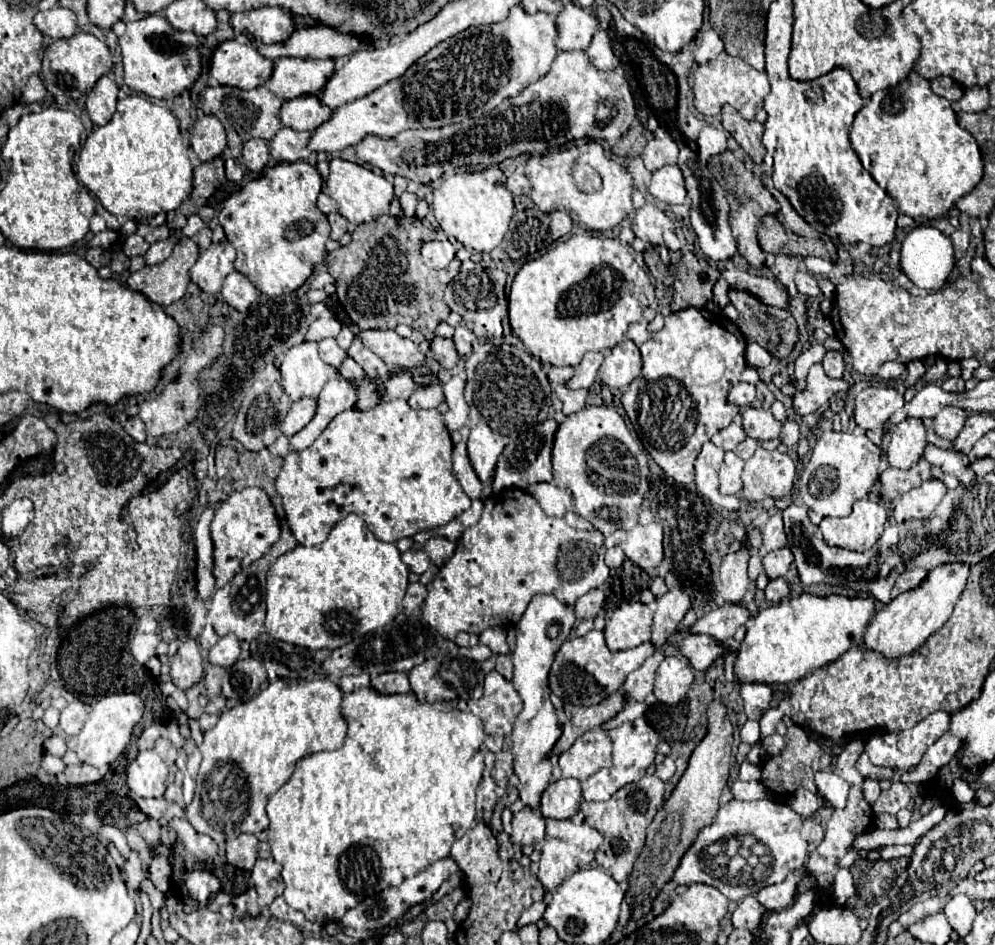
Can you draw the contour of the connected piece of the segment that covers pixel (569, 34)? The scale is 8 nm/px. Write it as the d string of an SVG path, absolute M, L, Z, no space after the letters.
M570 2L558 14L556 26L558 26L556 46L560 50L586 50L598 28L598 20L584 8Z

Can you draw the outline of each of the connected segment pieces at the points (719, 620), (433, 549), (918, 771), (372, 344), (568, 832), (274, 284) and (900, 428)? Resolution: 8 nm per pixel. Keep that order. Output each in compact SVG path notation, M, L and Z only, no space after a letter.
M726 604L720 606L706 616L698 618L692 624L692 634L708 634L718 642L726 642L734 636L734 632L746 624L750 612L742 604Z
M434 536L434 538L430 538L430 540L424 544L426 556L428 556L436 566L442 566L442 564L454 554L454 548L456 548L456 544L450 542L450 540L446 540L446 538L442 538L442 536Z
M946 732L946 734L942 734L928 750L926 750L926 754L922 756L922 760L920 760L920 764L912 770L912 772L906 772L906 774L902 774L902 782L914 782L914 784L918 784L918 782L928 782L928 780L932 780L934 776L936 776L936 772L940 770L940 768L944 768L954 756L956 756L956 752L958 752L958 748L962 746L962 742L952 734L952 732Z
M362 330L358 338L386 364L398 364L404 370L410 370L424 360L418 346L410 338L398 336L394 330Z
M546 820L546 842L542 846L540 858L540 872L538 880L542 882L544 890L554 890L558 884L564 882L566 876L572 876L576 870L588 866L594 860L598 846L602 844L602 834L588 826L586 822L576 824L572 820Z
M280 162L266 168L262 176L250 180L240 190L223 201L220 224L225 237L236 248L234 268L244 274L260 292L268 296L290 294L300 288L312 274L312 268L326 256L326 240L330 238L330 224L326 216L316 208L316 198L322 190L320 172L308 162Z
M906 418L894 426L892 440L886 452L888 464L894 468L912 468L926 448L926 428L918 418Z

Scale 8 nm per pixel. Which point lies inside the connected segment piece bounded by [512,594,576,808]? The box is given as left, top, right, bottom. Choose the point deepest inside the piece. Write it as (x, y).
(546, 624)

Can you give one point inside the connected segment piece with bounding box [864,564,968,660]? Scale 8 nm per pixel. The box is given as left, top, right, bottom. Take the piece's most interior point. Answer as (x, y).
(903, 625)

